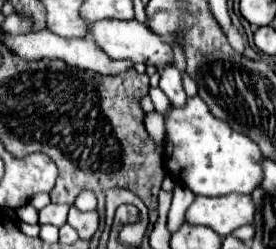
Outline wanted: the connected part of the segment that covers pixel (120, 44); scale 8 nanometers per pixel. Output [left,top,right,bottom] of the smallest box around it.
[89,20,173,66]

